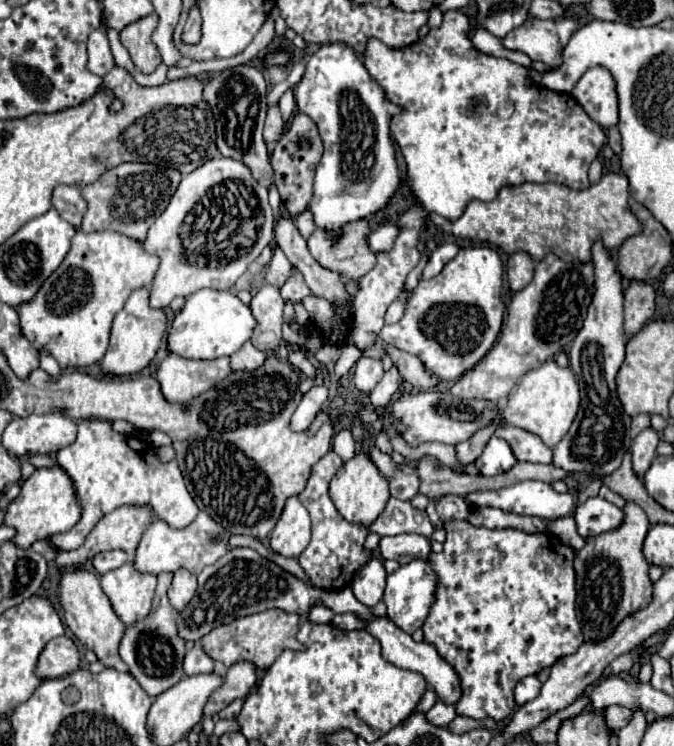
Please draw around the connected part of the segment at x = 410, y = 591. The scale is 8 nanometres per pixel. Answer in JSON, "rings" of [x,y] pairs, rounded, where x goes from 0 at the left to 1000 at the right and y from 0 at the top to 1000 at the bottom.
{"rings":[[[616,749],[604,757],[595,757],[586,768],[580,768],[574,773],[574,790],[571,790],[571,811],[574,811],[574,827],[601,849],[613,849],[616,846],[616,835],[619,843],[631,835],[634,822],[645,806],[645,784],[648,784],[648,773],[645,765],[639,763],[636,752],[628,749]]]}

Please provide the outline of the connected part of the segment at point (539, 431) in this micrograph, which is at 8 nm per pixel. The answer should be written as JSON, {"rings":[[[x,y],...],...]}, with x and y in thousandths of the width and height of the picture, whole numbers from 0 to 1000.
{"rings":[[[815,481],[800,495],[785,497],[770,508],[764,524],[755,529],[746,559],[755,570],[800,583],[812,599],[823,599],[847,572],[859,548],[859,538],[862,529],[853,500],[847,500],[844,492],[829,492],[820,481]]]}

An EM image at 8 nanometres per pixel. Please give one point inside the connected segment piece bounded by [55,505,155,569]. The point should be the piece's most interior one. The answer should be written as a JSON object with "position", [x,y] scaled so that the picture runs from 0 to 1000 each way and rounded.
{"position":[181,709]}

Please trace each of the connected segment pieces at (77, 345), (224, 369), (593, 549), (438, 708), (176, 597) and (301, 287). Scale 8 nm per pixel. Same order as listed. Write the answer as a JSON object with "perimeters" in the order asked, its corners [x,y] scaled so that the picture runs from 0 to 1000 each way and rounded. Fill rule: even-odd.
{"perimeters":[[[[114,310],[105,326],[105,336],[91,353],[91,358],[64,379],[58,393],[46,406],[34,406],[25,420],[31,428],[31,444],[46,457],[52,468],[70,468],[91,492],[129,492],[153,481],[162,462],[162,444],[168,425],[182,414],[194,390],[224,382],[230,363],[236,358],[236,345],[218,339],[212,326],[171,310]]],[[[251,473],[233,495],[233,511],[239,513],[239,524],[248,538],[277,540],[295,527],[313,521],[340,500],[343,492],[337,479],[313,484],[283,484]]],[[[930,672],[924,680],[924,698],[909,712],[889,720],[871,720],[865,736],[853,739],[853,771],[856,771],[856,830],[871,857],[901,854],[918,832],[954,814],[966,803],[966,779],[960,771],[963,755],[954,747],[954,725],[963,712],[960,690],[948,677]]],[[[648,940],[648,942],[642,945],[642,950],[639,950],[631,961],[634,961],[634,966],[636,966],[639,972],[645,972],[645,975],[663,975],[663,972],[678,961],[675,945],[663,945],[663,942],[657,942],[657,940]]],[[[277,763],[260,765],[257,782],[251,787],[251,806],[257,816],[272,819],[280,811],[283,800],[289,798],[289,790],[292,790],[292,773],[286,768],[280,768]]],[[[438,363],[438,369],[417,385],[417,398],[429,406],[447,406],[455,395],[461,395],[461,387],[455,387],[450,369],[444,363]]]]}

